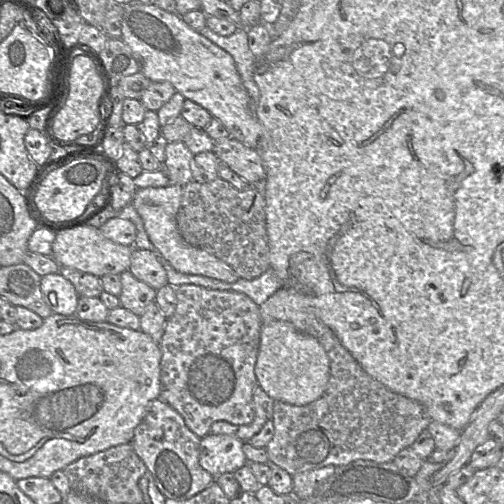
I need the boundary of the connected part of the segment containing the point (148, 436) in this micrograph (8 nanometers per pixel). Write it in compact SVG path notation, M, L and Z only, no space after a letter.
M157 398L135 428L130 444L151 473L160 492L168 499L186 500L215 480L199 464L200 441L201 438L186 426L183 417L175 409Z

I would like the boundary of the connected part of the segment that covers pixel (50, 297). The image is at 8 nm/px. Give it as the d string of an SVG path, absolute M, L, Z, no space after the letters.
M59 272L41 277L40 282L46 304L53 313L75 315L78 295L74 285Z

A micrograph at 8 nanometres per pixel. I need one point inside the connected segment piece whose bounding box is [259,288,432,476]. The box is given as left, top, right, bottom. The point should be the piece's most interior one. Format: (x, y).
(357, 418)

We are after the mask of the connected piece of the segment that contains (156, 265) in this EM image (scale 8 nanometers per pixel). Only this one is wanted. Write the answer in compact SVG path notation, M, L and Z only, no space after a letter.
M134 249L128 269L138 280L155 290L168 285L167 272L156 255L144 249Z

